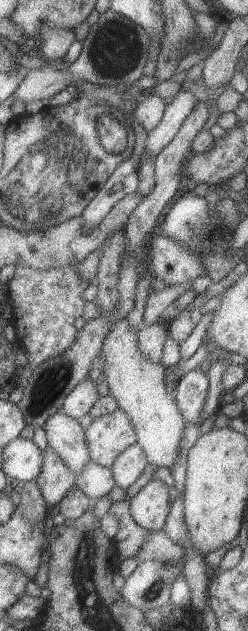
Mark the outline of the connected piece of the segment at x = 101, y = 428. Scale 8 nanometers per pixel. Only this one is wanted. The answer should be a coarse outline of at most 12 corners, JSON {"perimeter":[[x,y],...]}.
{"perimeter":[[120,408],[93,419],[85,435],[91,460],[112,466],[138,442]]}

